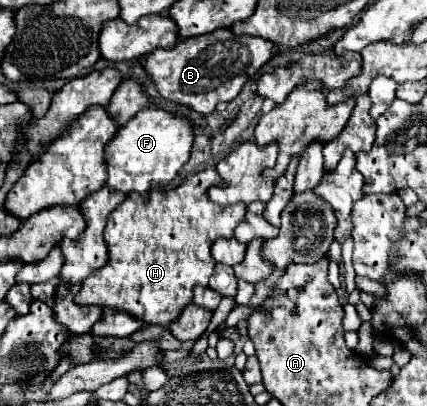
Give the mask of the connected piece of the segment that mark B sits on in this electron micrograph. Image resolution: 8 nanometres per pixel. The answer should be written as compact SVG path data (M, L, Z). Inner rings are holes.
M218 29L208 35L198 35L178 41L172 49L156 49L144 61L144 71L152 79L156 91L168 103L184 105L200 115L210 115L218 103L232 101L244 83L256 75L256 71L272 57L274 43L236 35L230 29Z

